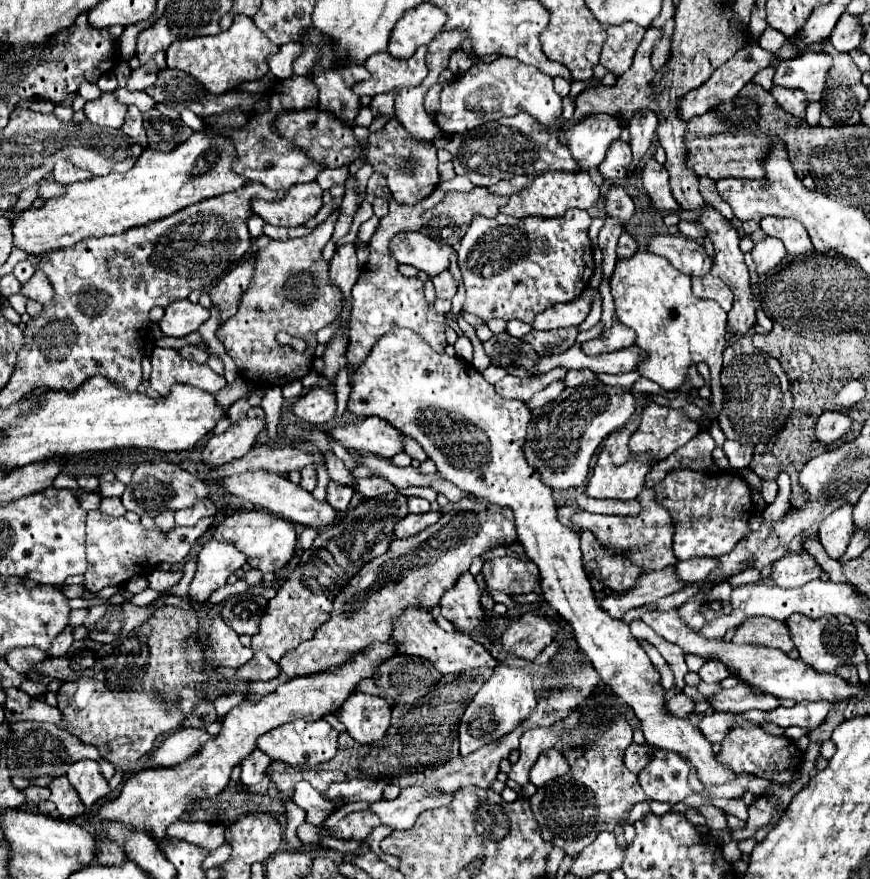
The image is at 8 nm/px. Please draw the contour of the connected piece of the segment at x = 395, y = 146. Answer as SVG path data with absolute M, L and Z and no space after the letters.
M397 119L387 121L387 125L379 133L371 133L365 147L367 147L367 161L379 163L379 173L387 177L387 185L399 203L415 205L439 185L435 145L413 141L413 137L409 137L409 133L401 129L401 123Z

